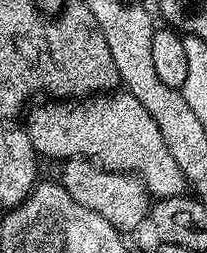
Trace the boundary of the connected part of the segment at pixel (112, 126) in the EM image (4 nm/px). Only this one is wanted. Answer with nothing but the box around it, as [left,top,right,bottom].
[24,91,188,199]

